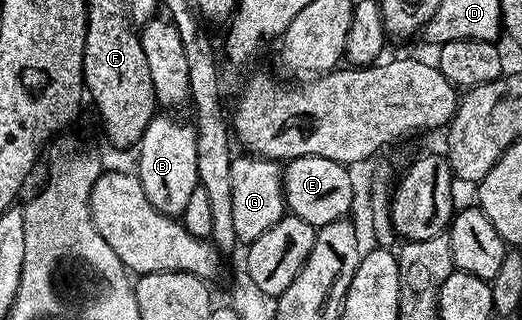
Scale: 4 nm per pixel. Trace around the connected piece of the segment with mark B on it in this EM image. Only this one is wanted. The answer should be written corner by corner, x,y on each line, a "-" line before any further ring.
156,115
148,123
144,135
138,140
138,169
136,176
148,195
148,203
164,215
181,218
184,207
188,207
188,198
192,191
199,189
196,171
196,135
189,120
177,121
174,117

